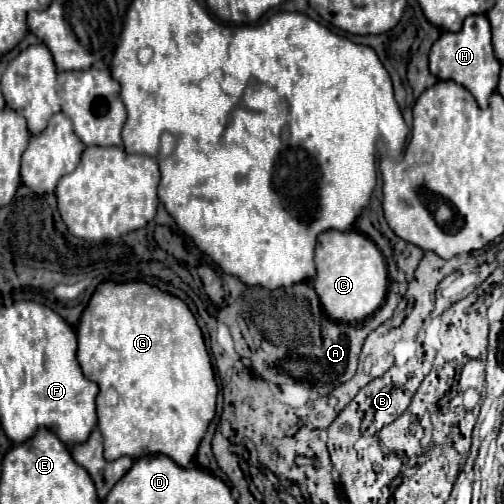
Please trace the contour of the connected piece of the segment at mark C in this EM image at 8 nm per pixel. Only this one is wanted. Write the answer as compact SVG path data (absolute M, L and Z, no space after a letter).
M328 230L318 238L314 262L316 278L312 280L312 286L322 302L324 312L334 322L358 324L370 318L384 304L388 290L388 270L382 252L368 236L356 230L350 232Z

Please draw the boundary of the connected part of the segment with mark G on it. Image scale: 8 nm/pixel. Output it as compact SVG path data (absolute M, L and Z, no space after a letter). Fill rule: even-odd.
M146 282L100 284L96 288L96 292L92 294L90 304L84 310L84 314L80 318L80 324L78 324L78 362L80 362L80 368L82 368L84 376L88 380L96 382L98 388L100 388L100 396L98 396L98 402L96 402L98 404L98 430L104 436L104 458L106 460L116 460L120 456L140 458L140 456L146 456L146 454L166 454L168 458L172 458L182 468L186 468L192 462L192 458L194 458L194 454L198 450L198 444L200 444L202 436L206 434L210 420L216 414L218 386L216 386L216 380L214 380L214 370L212 370L212 364L210 364L210 358L208 358L208 352L206 352L206 346L204 346L202 332L200 332L200 328L198 328L192 312L188 310L188 306L182 300L172 298L170 294L164 294L158 288L148 286ZM110 388L116 390L116 394L118 394L118 402L116 404L108 404L106 398L104 398L104 394Z

